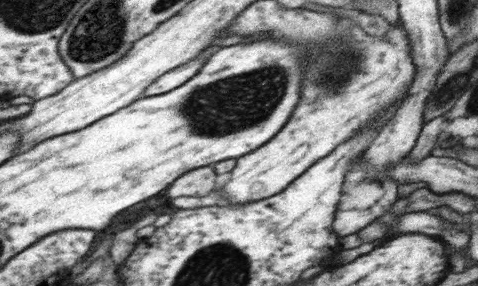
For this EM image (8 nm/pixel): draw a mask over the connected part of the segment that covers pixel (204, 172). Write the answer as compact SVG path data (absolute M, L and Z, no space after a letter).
M213 167L193 169L193 173L185 173L181 181L175 181L165 197L170 200L178 197L205 197L217 187L215 179L217 173Z

